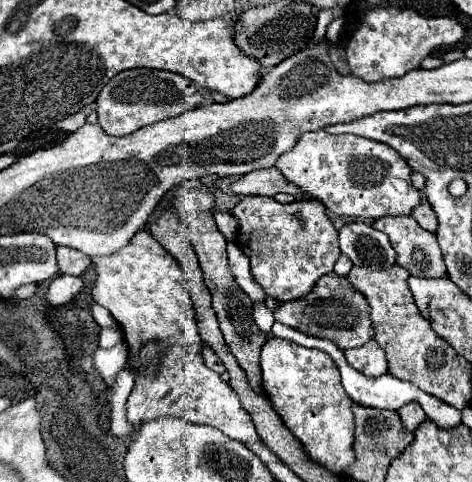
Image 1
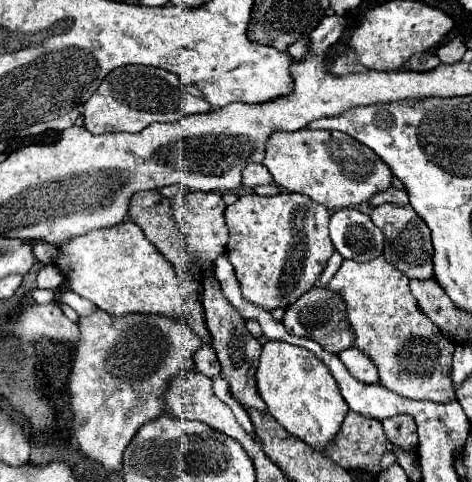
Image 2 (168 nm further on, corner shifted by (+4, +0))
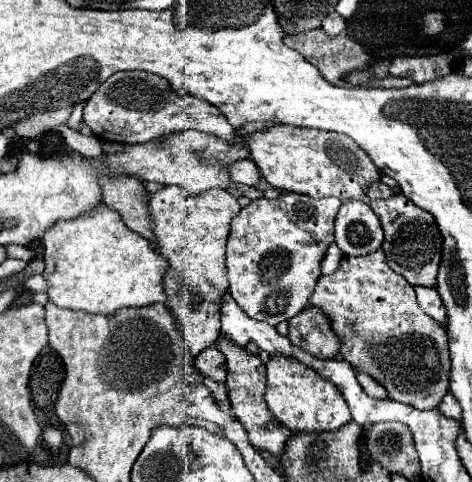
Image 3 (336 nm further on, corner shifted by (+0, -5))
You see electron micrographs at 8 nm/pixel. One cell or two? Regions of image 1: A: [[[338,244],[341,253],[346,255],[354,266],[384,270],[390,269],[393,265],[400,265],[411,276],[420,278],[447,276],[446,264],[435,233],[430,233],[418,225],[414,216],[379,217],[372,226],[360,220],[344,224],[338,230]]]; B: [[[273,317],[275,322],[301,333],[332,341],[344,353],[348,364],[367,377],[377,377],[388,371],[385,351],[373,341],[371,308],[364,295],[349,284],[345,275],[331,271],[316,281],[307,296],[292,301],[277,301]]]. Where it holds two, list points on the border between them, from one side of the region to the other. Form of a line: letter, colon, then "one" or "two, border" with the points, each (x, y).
A: two, border (370, 226), (381, 230), (388, 237), (389, 243), (396, 253), (397, 264)
B: two, border (372, 339), (370, 338), (358, 347), (342, 351)

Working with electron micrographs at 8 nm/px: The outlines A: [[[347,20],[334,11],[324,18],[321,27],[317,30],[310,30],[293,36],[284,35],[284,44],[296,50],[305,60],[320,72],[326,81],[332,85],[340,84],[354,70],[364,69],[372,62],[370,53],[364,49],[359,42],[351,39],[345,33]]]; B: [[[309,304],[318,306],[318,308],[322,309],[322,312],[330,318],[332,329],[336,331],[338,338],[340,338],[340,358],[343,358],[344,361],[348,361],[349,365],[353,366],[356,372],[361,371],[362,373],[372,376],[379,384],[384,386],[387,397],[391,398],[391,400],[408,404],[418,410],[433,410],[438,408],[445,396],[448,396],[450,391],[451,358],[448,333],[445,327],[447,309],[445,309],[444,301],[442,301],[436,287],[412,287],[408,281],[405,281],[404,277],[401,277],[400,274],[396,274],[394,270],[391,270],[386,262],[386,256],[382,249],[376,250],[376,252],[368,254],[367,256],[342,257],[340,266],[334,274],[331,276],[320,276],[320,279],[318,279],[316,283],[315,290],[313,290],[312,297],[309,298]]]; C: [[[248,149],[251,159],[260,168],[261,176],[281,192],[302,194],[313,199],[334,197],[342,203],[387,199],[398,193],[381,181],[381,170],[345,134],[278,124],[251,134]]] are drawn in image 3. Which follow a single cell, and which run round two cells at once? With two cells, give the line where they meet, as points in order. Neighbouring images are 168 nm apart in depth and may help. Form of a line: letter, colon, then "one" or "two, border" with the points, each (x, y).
A: two, border (321, 26), (321, 29), (328, 36), (344, 33)
B: two, border (413, 287), (418, 306), (444, 325)
C: two, border (380, 181), (376, 180), (368, 187), (365, 195), (366, 199)

